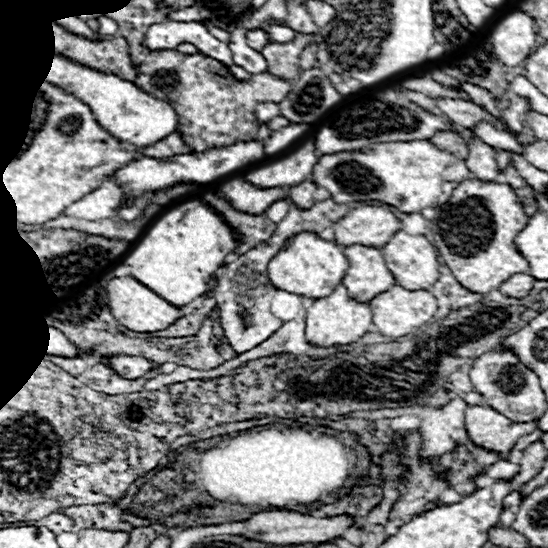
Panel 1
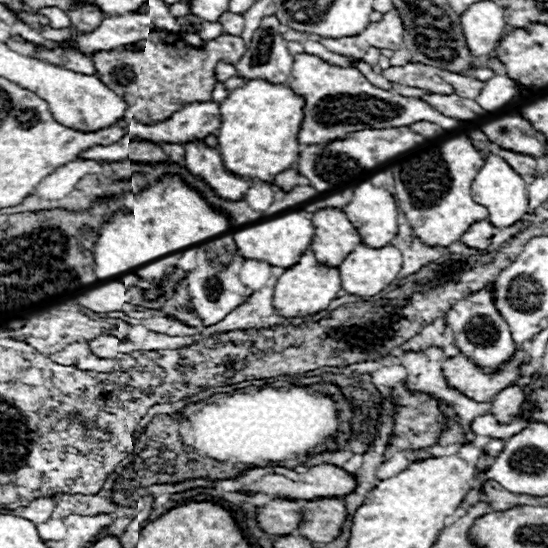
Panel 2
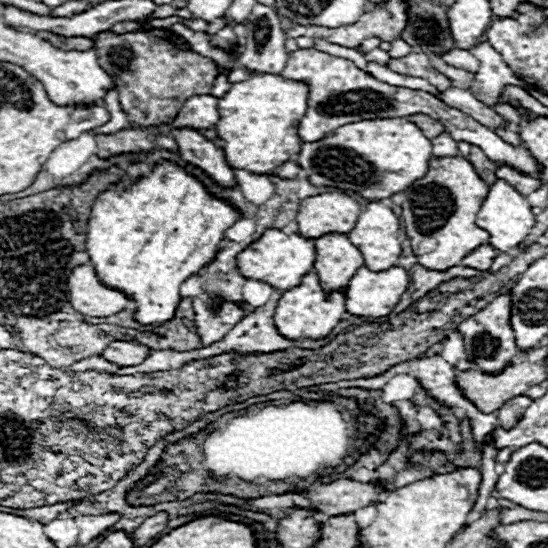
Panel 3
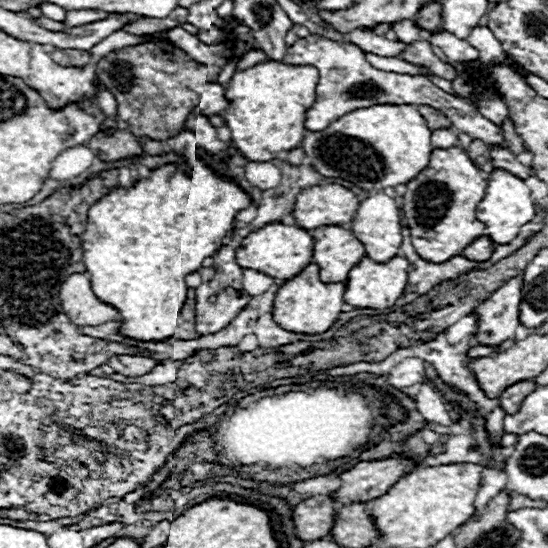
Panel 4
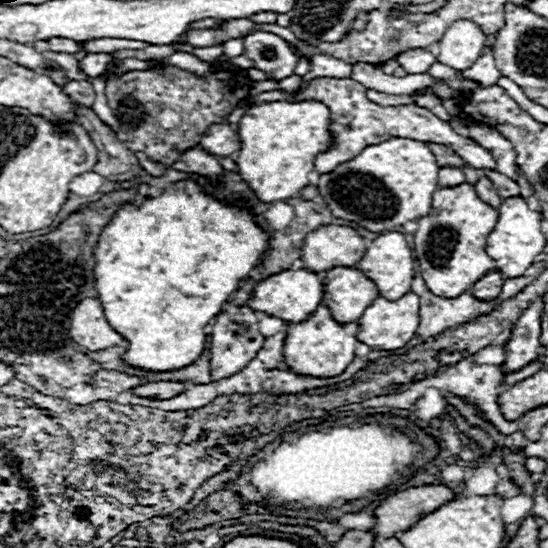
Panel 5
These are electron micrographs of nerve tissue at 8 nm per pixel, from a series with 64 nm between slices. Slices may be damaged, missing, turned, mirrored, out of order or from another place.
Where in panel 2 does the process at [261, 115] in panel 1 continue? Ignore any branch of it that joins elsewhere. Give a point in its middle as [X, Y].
[224, 72]

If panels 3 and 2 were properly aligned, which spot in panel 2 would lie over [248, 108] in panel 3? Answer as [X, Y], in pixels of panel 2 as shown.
[254, 113]

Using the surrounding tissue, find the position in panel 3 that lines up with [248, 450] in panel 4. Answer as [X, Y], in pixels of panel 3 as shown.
[247, 461]

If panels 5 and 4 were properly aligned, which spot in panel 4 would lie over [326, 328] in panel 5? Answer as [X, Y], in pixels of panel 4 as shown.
[312, 288]

